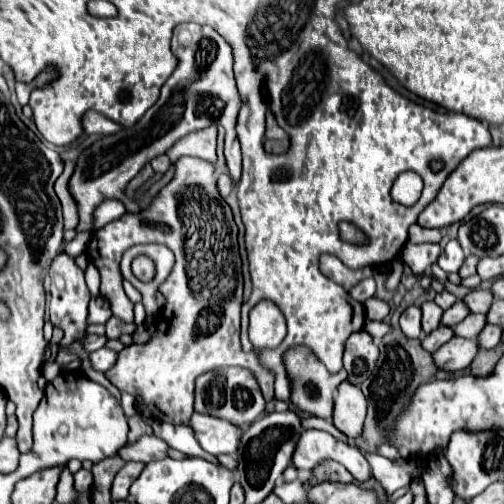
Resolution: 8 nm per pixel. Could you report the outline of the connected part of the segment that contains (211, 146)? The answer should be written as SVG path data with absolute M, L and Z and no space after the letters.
M211 125L211 127L205 127L205 129L201 129L201 131L189 133L189 135L185 135L183 139L179 139L179 141L167 151L167 155L171 157L171 161L175 161L175 159L181 157L181 155L193 155L193 157L201 157L201 159L205 159L205 161L215 163L215 161L217 161L215 147L217 147L217 127Z

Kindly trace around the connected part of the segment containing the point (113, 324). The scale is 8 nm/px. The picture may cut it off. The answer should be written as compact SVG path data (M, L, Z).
M111 317L109 321L107 321L107 337L109 339L117 339L121 333L131 333L133 331L133 327L129 327L125 321L121 321L119 317Z

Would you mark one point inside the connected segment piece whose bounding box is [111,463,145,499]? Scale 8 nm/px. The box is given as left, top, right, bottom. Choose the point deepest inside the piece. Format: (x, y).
(120, 489)

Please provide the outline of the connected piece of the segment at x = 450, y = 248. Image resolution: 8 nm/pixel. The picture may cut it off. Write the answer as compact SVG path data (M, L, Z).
M453 239L453 241L449 241L449 243L445 245L445 249L443 249L443 253L441 253L441 257L439 257L437 263L439 263L439 267L441 267L445 273L455 273L455 271L459 271L459 267L463 265L463 259L465 259L465 255L463 255L459 243Z

